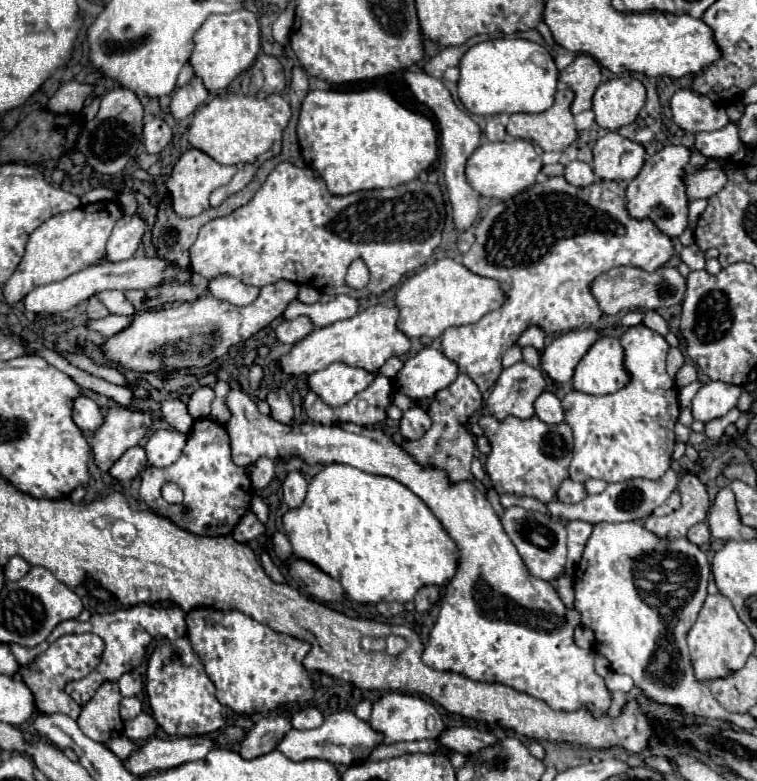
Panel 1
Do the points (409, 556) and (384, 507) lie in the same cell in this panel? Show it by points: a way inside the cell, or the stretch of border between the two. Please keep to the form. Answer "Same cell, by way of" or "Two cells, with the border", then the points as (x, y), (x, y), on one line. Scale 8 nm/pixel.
Same cell, by way of (389, 524)

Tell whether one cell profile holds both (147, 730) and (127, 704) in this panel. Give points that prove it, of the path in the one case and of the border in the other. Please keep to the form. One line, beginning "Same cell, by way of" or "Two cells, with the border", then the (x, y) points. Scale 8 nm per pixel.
Two cells, with the border (124, 721), (133, 720), (133, 718), (136, 718), (138, 715), (141, 715), (142, 711)

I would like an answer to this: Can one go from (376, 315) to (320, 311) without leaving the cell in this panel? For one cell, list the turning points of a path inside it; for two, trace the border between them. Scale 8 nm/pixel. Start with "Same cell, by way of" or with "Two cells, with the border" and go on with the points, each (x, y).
Two cells, with the border (314, 327), (324, 328), (341, 320), (348, 320), (355, 316), (355, 314), (358, 314), (358, 311), (362, 308)

